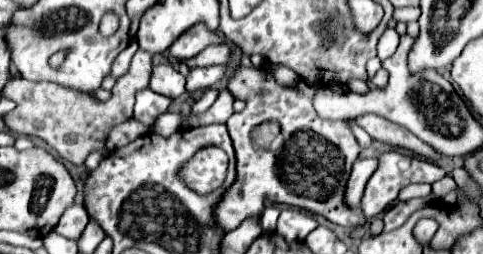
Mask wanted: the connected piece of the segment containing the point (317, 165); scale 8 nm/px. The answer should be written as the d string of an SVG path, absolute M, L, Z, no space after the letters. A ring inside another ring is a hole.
M233 65L233 75L227 81L227 89L237 97L245 99L247 105L241 113L235 113L227 121L229 135L235 147L237 177L235 183L223 193L223 199L215 205L215 225L227 233L237 229L245 219L259 217L267 205L291 205L323 215L331 223L341 227L365 225L363 211L347 209L343 203L343 189L351 165L359 157L359 143L351 129L343 121L321 119L313 109L313 95L319 87L299 83L301 91L275 83L267 71L255 71L251 67ZM263 121L279 121L285 137L281 151L257 149L251 141L251 129Z

